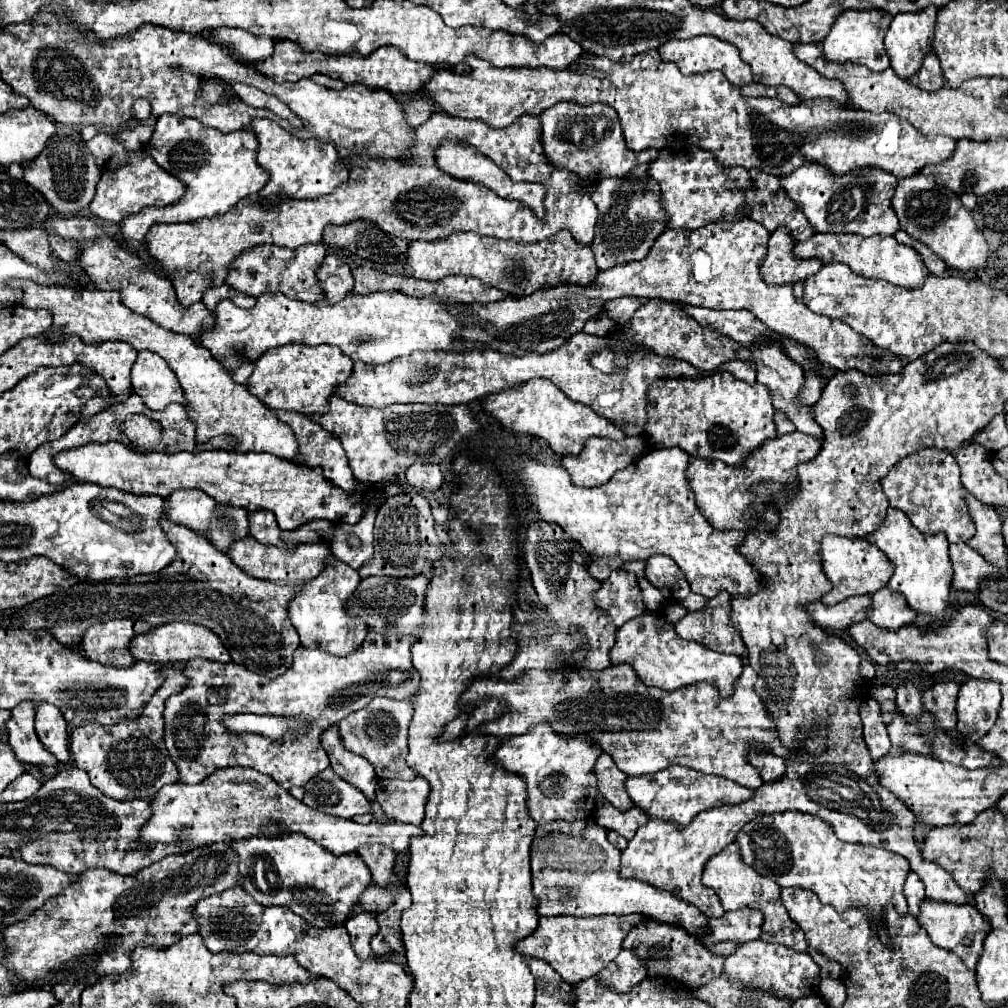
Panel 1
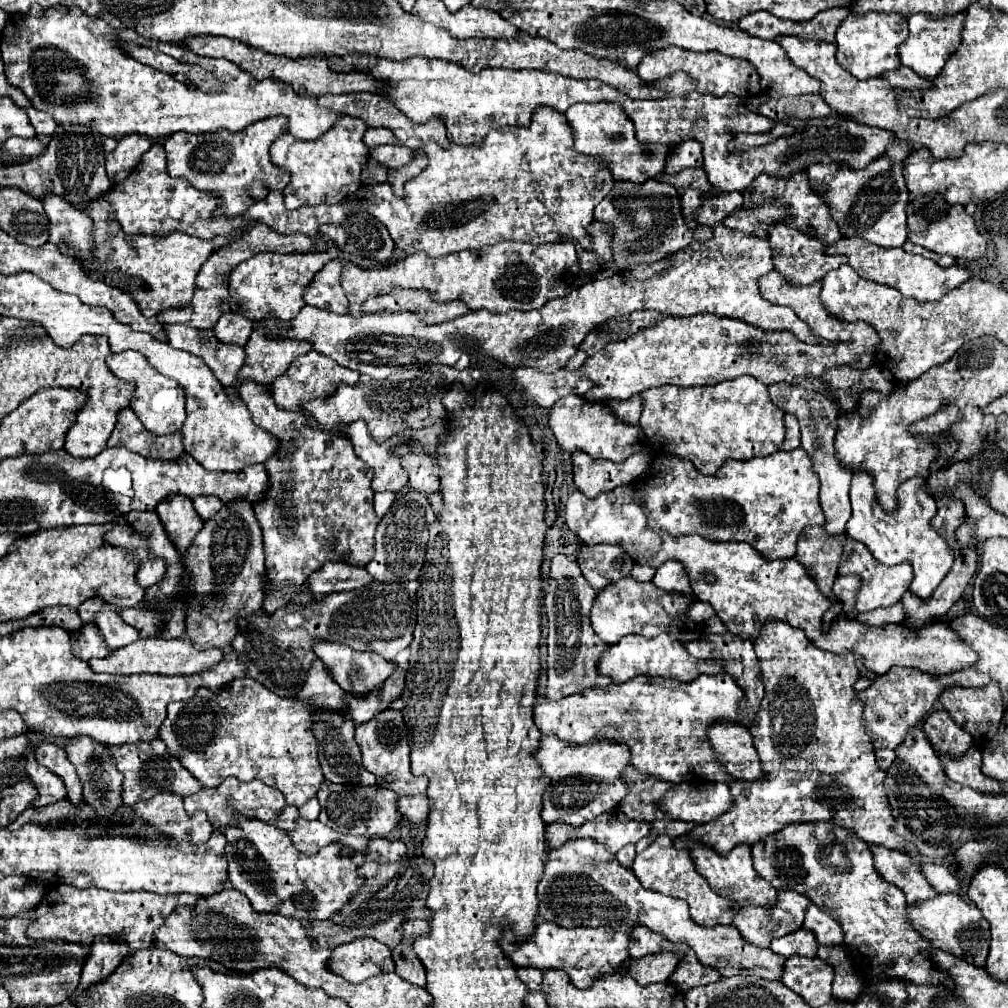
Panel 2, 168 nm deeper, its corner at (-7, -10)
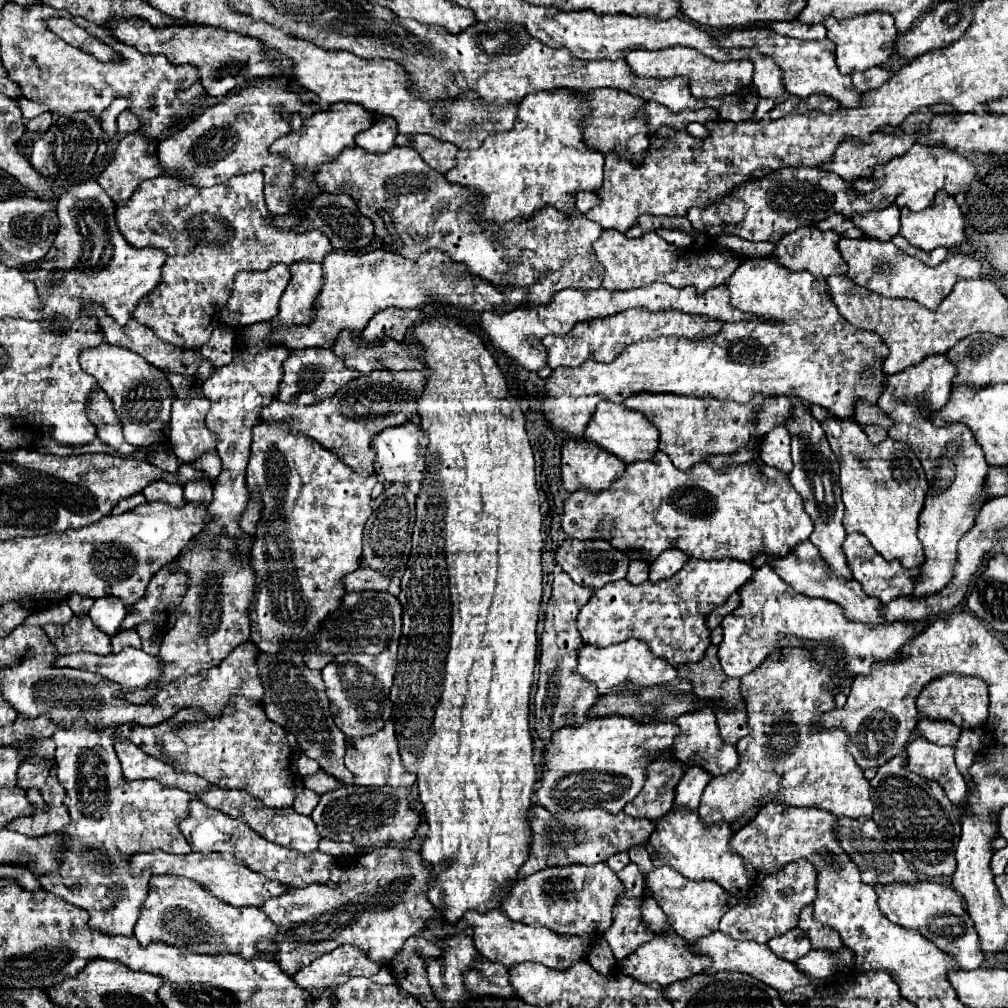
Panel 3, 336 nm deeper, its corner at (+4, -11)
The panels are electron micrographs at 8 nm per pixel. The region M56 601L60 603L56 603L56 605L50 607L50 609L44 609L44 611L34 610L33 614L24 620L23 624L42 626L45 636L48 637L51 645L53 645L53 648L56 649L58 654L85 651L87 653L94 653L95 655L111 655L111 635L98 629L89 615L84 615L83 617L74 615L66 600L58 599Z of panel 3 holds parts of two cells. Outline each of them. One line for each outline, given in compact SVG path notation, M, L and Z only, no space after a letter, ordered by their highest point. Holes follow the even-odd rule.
M58 599L56 601L60 603L56 603L56 605L50 607L50 609L44 609L44 611L34 610L33 614L24 620L23 624L44 626L48 624L64 625L68 623L74 616L69 603L63 599Z
M74 615L64 625L48 624L42 629L58 654L85 651L95 655L111 655L112 636L98 629L89 615Z

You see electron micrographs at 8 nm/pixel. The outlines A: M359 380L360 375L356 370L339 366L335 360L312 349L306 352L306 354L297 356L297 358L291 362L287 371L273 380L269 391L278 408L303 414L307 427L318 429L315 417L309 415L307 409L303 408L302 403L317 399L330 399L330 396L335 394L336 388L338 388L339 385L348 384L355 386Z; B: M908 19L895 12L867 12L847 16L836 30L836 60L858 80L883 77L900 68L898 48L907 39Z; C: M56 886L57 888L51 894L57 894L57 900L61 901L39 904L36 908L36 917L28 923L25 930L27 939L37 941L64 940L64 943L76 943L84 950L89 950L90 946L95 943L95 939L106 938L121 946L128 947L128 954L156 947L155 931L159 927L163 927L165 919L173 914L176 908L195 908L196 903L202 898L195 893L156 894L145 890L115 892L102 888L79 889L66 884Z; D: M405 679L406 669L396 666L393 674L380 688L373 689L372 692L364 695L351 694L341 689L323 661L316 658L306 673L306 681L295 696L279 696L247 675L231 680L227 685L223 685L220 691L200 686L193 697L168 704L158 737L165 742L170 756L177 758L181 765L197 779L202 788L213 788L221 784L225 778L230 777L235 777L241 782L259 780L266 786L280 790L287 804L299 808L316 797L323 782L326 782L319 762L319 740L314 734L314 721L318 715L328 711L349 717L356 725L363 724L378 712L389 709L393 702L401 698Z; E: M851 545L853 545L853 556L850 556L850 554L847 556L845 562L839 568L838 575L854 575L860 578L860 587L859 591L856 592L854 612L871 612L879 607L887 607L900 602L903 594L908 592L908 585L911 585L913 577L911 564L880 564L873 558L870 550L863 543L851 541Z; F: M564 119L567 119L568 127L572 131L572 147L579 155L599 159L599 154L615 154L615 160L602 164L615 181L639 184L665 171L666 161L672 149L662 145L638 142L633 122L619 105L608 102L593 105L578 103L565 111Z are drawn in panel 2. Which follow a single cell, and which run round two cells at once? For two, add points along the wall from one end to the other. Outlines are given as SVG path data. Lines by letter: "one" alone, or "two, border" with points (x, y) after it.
A: one
B: one
C: one
D: one
E: one
F: one

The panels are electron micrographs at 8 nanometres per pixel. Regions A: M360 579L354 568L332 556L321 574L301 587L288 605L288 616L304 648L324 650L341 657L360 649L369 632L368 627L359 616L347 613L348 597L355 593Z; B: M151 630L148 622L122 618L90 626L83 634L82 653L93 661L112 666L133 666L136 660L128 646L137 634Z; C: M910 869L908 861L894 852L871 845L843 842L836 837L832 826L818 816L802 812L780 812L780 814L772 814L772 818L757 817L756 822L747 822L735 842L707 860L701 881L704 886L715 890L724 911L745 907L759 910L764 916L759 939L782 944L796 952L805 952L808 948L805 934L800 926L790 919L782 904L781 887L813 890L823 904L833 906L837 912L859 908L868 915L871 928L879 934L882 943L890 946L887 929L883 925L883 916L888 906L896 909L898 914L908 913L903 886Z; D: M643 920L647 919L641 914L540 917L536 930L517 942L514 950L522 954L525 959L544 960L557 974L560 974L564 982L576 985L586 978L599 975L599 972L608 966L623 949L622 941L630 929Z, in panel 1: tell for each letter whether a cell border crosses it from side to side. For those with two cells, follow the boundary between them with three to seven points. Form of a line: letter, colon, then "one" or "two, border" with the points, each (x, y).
A: one
B: one
C: two, border (736, 841), (739, 846), (740, 857), (748, 865), (781, 886)
D: one

